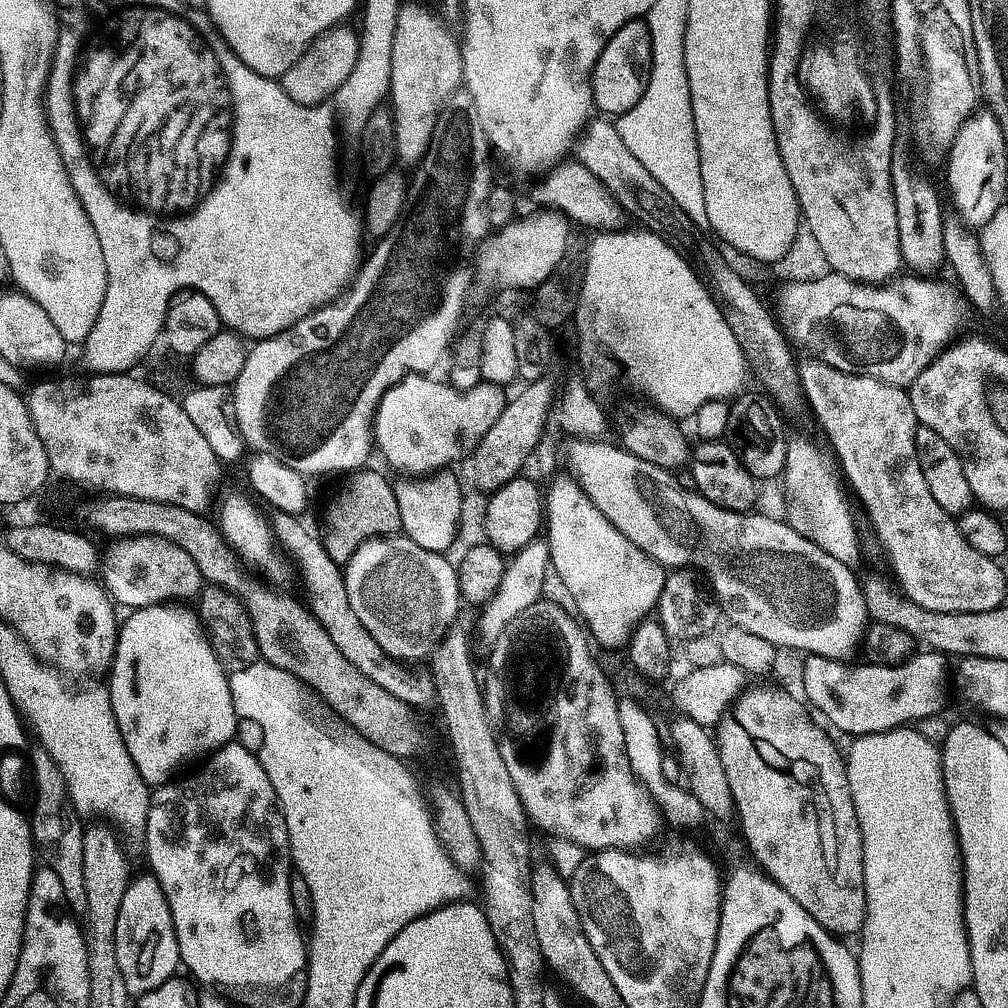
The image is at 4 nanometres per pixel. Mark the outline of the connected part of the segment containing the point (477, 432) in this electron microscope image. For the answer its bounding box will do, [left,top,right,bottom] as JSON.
[374,375,495,478]

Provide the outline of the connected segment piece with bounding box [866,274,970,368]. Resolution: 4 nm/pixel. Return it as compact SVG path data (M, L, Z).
M902 274L887 285L869 285L866 292L872 295L870 302L876 318L881 316L888 320L900 312L900 296L908 296L908 316L897 318L894 326L901 335L900 347L907 355L914 355L914 364L924 368L932 358L938 356L954 344L960 337L960 332L968 322L970 306L961 293L937 279L920 277L915 274Z

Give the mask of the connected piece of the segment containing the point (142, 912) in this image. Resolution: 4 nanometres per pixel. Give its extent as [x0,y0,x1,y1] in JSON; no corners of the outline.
[118,874,181,998]

